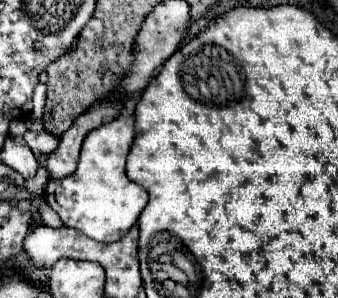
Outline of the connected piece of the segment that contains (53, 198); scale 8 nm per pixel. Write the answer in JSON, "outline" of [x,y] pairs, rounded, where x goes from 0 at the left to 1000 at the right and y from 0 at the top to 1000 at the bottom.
{"outline":[[[349,393],[290,433],[266,440],[243,480],[231,560],[189,601],[148,601],[130,634],[136,681],[178,721],[195,762],[243,775],[254,795],[331,815],[361,802],[408,742],[408,721],[438,681],[438,648],[373,594],[367,554],[396,466],[396,399]]]}

